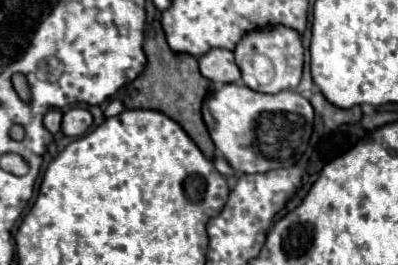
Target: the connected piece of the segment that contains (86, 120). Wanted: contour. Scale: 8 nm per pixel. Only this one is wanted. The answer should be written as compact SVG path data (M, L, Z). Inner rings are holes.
M69 108L61 120L61 132L65 136L81 136L91 126L93 118L85 108Z

